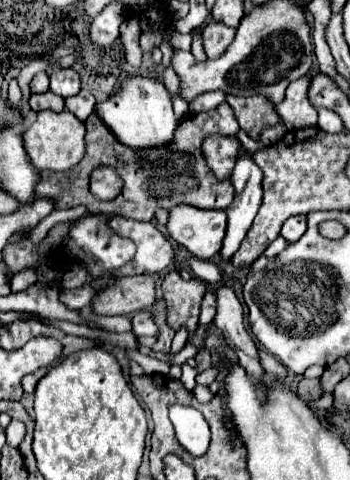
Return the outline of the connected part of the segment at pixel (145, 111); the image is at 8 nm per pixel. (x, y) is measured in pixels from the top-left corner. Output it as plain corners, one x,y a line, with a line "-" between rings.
139,75
127,77
121,91
115,97
99,103
97,115
103,119
103,123
107,123
107,127
115,133
115,137
123,145
135,151
169,145
177,127
173,105
171,105
171,93
165,89
161,81
145,79

